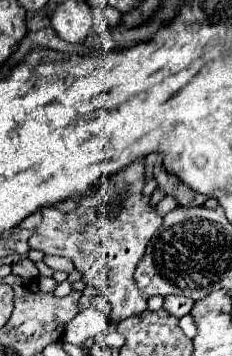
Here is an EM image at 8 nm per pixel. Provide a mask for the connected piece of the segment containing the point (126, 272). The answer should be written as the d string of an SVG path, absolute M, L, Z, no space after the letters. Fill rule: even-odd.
M144 161L130 163L124 167L124 171L118 171L116 175L106 175L102 181L98 181L92 191L80 197L78 205L70 213L62 213L56 207L42 209L42 223L36 227L36 231L30 237L30 247L40 249L46 255L60 255L72 259L74 267L82 273L82 281L86 285L98 287L102 295L112 303L112 321L120 323L122 319L140 315L148 309L148 295L144 295L134 281L134 269L144 257L144 249L150 241L150 237L162 227L162 215L156 211L156 205L150 203L148 195L142 195L142 189L146 185L146 165Z

